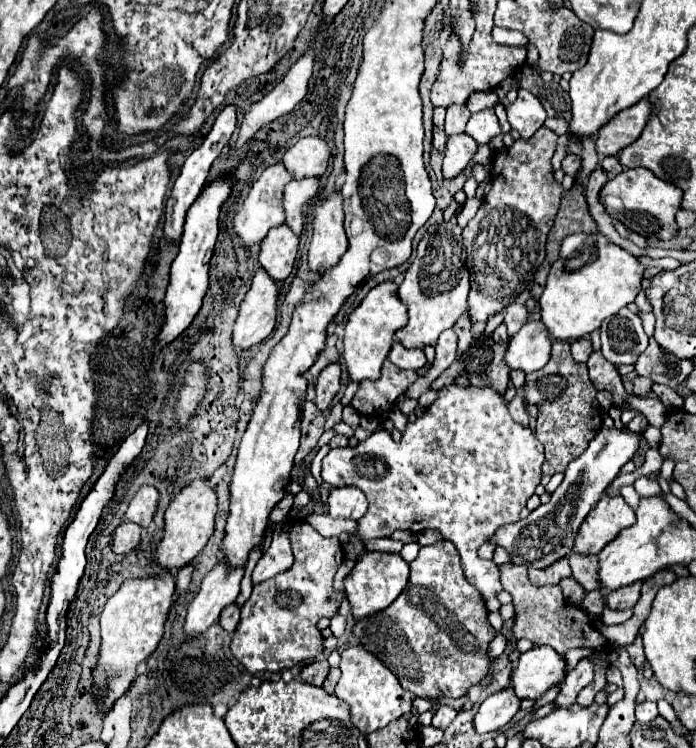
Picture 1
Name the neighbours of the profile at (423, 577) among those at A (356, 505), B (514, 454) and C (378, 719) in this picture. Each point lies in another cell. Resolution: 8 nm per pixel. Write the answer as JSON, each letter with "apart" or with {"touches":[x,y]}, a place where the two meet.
{"A":"apart","B":{"touches":[465,575]},"C":{"touches":[386,667]}}

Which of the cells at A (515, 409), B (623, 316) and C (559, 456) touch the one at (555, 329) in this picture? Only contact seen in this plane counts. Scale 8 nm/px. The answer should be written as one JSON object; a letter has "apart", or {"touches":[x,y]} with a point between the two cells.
{"A":"apart","B":{"touches":[611,315]},"C":{"touches":[561,340]}}

